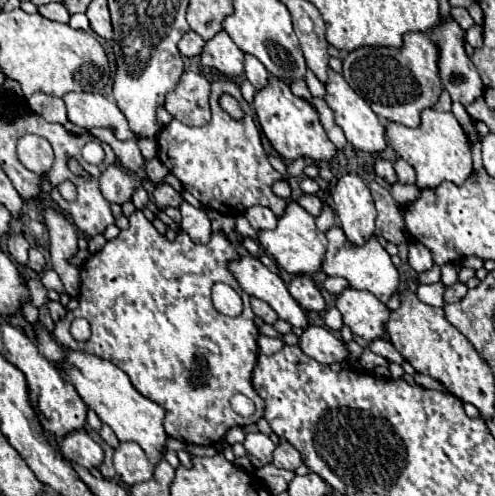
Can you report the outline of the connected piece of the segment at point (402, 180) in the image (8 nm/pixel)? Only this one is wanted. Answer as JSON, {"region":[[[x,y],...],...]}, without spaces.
{"region":[[[397,158],[395,170],[397,170],[397,178],[399,178],[397,182],[399,184],[415,184],[417,176],[415,176],[415,170],[413,170],[413,166],[409,162],[405,162],[403,158]]]}

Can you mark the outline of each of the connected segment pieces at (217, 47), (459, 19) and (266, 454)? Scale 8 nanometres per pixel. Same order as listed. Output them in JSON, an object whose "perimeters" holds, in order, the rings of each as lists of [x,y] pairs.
{"perimeters":[[[[223,30],[213,40],[209,40],[201,52],[201,64],[229,78],[239,78],[243,74],[243,58],[245,54],[237,48],[237,44]]],[[[451,8],[451,16],[453,16],[453,20],[463,28],[463,30],[469,30],[475,22],[473,22],[473,18],[469,16],[469,12],[465,10],[465,8]]],[[[255,432],[255,434],[247,434],[245,438],[245,448],[247,448],[247,454],[255,456],[261,464],[269,464],[273,460],[273,450],[275,450],[275,444],[271,442],[269,436],[261,434],[261,432]]]]}

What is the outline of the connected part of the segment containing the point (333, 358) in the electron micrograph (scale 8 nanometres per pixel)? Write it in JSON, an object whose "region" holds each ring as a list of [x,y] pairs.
{"region":[[[307,326],[301,334],[301,350],[321,364],[335,364],[349,358],[345,342],[321,326]]]}

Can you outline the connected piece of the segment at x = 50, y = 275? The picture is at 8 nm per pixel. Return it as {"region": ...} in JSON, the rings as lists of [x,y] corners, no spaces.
{"region":[[[47,268],[47,270],[43,272],[43,286],[45,286],[47,290],[55,290],[55,292],[59,292],[59,294],[65,294],[65,288],[63,288],[57,272],[51,270],[51,268]]]}

